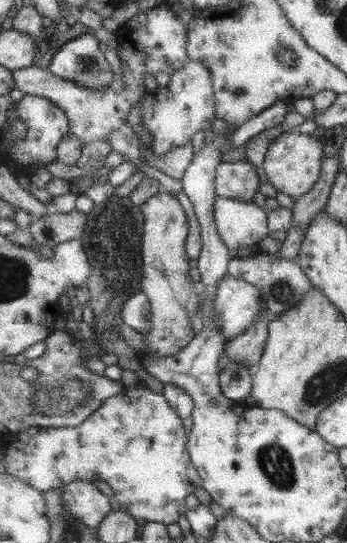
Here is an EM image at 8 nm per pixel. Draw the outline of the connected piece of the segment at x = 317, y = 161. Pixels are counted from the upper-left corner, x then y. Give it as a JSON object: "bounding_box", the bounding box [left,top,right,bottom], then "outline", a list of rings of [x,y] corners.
{"bounding_box":[263,129,324,199],"outline":[[[295,129],[282,132],[269,145],[265,156],[263,167],[267,180],[275,187],[276,191],[283,192],[294,199],[309,193],[321,177],[322,158],[324,158],[322,146],[315,134],[302,134]]]}

